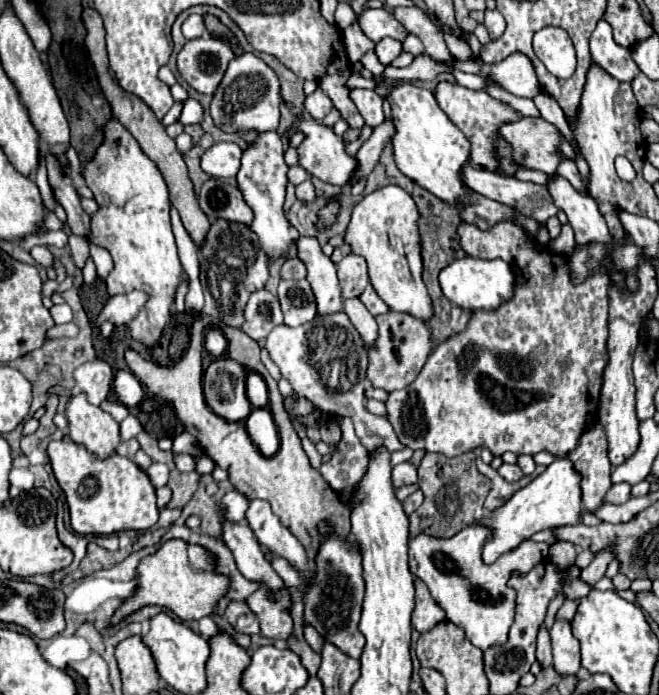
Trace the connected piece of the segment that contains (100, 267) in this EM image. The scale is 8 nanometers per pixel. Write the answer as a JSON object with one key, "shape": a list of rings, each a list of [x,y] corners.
{"shape":[[[89,242],[89,246],[91,246],[91,258],[93,258],[95,266],[97,266],[97,274],[99,274],[99,278],[105,278],[113,268],[113,260],[111,260],[111,256],[109,256],[109,252],[105,248],[99,248],[99,246],[95,246],[91,242]]]}

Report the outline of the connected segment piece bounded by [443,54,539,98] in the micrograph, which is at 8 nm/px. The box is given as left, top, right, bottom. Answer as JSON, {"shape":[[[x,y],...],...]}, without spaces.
{"shape":[[[511,54],[505,58],[501,64],[485,66],[485,64],[475,64],[473,60],[461,62],[461,60],[451,60],[443,62],[449,70],[461,70],[461,72],[471,72],[471,74],[493,74],[493,80],[497,86],[503,90],[521,96],[521,98],[533,98],[539,94],[539,82],[535,76],[535,70],[525,54]]]}

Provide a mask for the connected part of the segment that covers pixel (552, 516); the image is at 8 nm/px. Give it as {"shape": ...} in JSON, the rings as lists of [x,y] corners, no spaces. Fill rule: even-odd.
{"shape":[[[555,458],[543,474],[533,478],[525,488],[517,490],[503,506],[495,508],[489,518],[477,520],[477,524],[491,530],[491,538],[483,544],[481,558],[485,564],[493,564],[501,554],[517,548],[523,540],[531,538],[535,532],[547,528],[559,528],[565,524],[577,524],[581,518],[581,476],[573,470],[573,464],[567,458]]]}

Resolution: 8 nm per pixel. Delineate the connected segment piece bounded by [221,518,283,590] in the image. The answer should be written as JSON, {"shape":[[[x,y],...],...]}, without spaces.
{"shape":[[[225,518],[221,522],[221,536],[225,544],[231,548],[235,562],[245,578],[259,580],[267,584],[271,590],[283,586],[283,580],[275,574],[271,564],[265,560],[263,550],[245,520],[231,522]]]}

